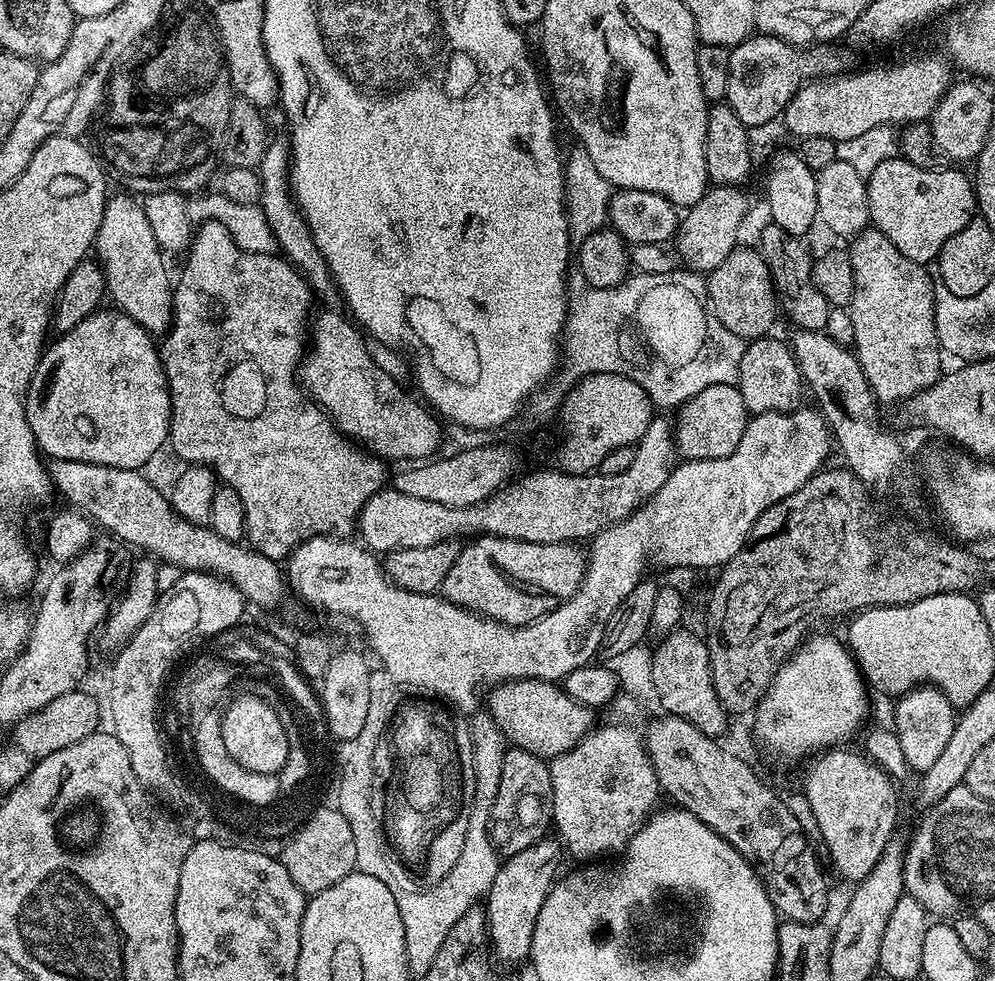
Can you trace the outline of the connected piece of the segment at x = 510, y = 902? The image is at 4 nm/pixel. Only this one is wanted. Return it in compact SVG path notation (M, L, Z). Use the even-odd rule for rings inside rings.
M545 838L501 863L486 897L486 915L490 948L495 959L497 956L502 963L516 964L529 959L538 910L542 910L542 902L546 902L548 892L558 879L556 867L560 864L560 852L562 856L559 839Z

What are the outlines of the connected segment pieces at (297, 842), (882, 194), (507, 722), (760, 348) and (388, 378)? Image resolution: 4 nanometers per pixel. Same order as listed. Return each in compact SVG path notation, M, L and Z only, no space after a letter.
M326 806L304 832L284 844L278 859L286 866L286 874L294 878L296 885L305 894L315 894L342 882L351 872L356 871L358 854L354 847L354 834L350 822L342 818L339 807Z
M903 158L878 163L866 179L868 186L868 214L871 223L910 262L929 265L939 256L946 238L958 234L977 211L976 189L973 181L959 172L959 167L947 166L937 171L920 169Z
M507 680L489 692L486 711L500 727L505 741L544 760L566 754L594 727L593 709L574 702L559 683L551 680Z
M772 334L753 339L745 347L740 356L740 378L738 387L742 394L742 402L746 402L749 413L766 414L767 412L794 412L801 407L800 395L805 395L806 385L801 377L800 368L796 364L796 357L792 355L791 347L780 340L775 340Z
M336 310L318 312L311 321L310 339L300 360L300 387L332 421L338 422L347 439L371 455L385 462L424 462L435 457L441 451L441 421L415 395L403 392L399 382L386 369L380 368L364 345L361 329L351 319L339 316L341 313Z

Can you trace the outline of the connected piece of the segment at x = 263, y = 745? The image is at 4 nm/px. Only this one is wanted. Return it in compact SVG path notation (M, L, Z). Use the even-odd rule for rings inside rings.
M238 695L223 709L220 738L238 766L254 774L275 777L288 760L287 730L269 701L253 695Z

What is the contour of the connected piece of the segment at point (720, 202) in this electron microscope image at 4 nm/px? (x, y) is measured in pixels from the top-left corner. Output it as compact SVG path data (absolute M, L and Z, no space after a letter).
M712 186L704 196L683 213L674 237L674 248L679 259L684 260L696 274L709 274L725 262L738 246L736 231L748 216L748 196L743 187Z

